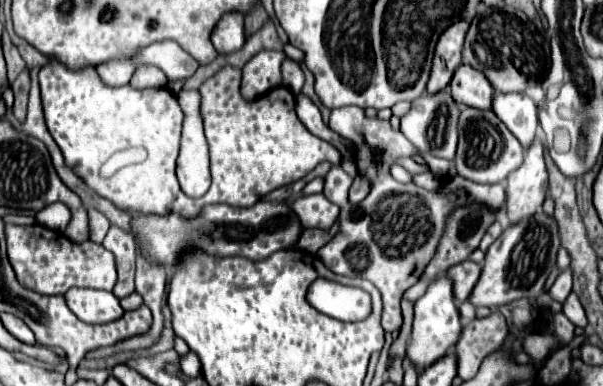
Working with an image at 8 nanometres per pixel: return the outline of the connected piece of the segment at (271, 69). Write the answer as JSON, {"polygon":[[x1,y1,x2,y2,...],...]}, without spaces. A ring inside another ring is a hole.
{"polygon":[[263,51,254,56,242,69,240,92,244,99,255,97,281,85,281,63,285,61,283,51]]}

